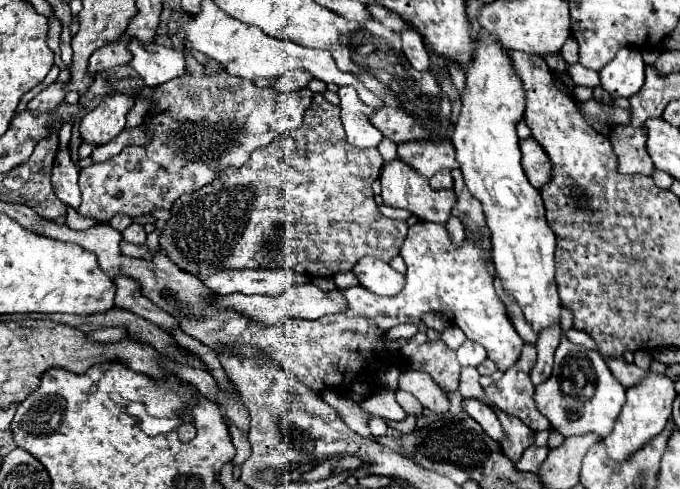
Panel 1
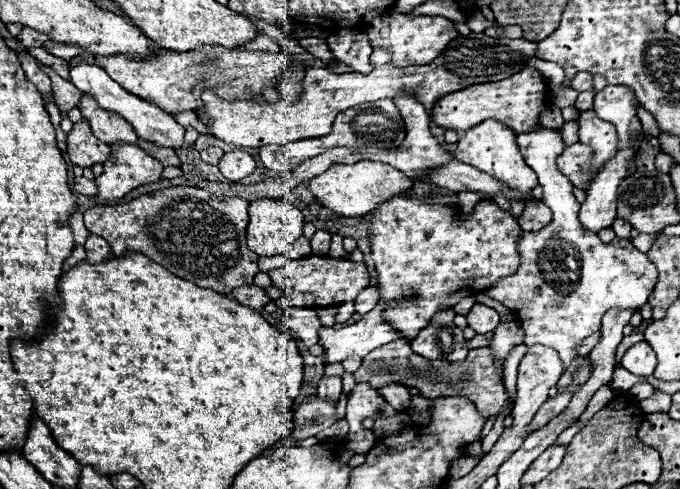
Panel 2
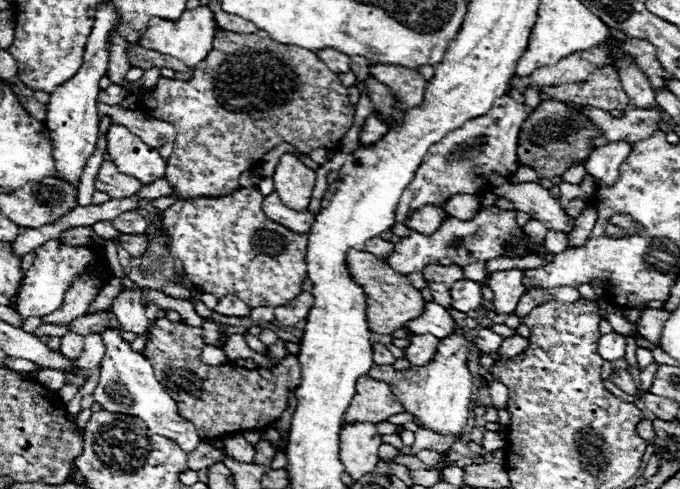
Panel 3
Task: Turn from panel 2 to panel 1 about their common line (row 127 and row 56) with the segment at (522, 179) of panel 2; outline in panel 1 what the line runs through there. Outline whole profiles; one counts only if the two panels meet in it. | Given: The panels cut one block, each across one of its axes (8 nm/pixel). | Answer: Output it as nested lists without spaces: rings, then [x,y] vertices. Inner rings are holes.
[[[480,32],[476,54],[470,62],[470,68],[466,70],[466,90],[462,94],[462,112],[456,122],[452,142],[456,146],[456,158],[464,174],[466,186],[482,202],[486,224],[492,232],[492,248],[494,248],[492,262],[496,268],[496,276],[502,282],[504,294],[516,300],[516,304],[522,308],[526,322],[530,322],[532,330],[540,334],[560,322],[562,302],[560,302],[558,286],[554,282],[556,236],[546,222],[546,216],[544,216],[546,208],[542,204],[540,192],[528,182],[520,166],[520,140],[516,136],[516,124],[522,120],[522,114],[524,114],[524,88],[520,78],[510,66],[510,58],[506,50],[500,46],[500,42],[496,42],[496,38],[492,38],[492,34]]]

